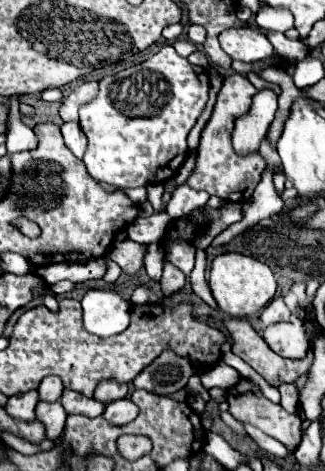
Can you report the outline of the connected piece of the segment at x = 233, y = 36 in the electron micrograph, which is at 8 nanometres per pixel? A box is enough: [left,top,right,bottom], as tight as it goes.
[218,28,274,62]

